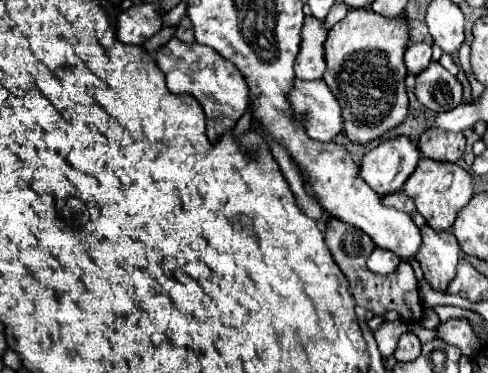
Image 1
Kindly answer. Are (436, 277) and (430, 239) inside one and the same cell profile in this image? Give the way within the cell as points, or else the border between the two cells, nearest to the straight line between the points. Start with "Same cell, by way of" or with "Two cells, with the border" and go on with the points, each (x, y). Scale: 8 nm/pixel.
Same cell, by way of (437, 274), (444, 261)

